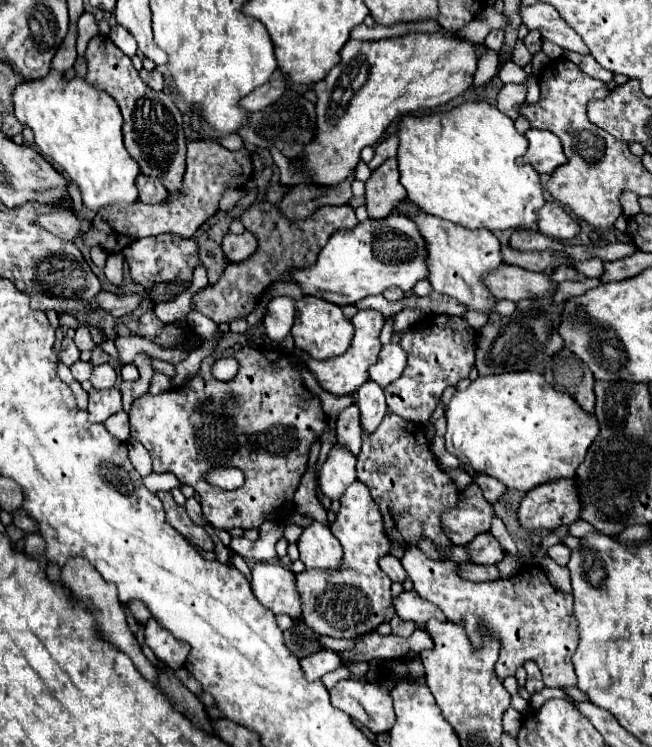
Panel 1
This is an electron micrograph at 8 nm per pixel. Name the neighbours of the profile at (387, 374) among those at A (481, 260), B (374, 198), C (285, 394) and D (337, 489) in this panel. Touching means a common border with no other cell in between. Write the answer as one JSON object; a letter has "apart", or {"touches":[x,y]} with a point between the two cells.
{"A":"apart","B":"apart","C":"apart","D":"apart"}

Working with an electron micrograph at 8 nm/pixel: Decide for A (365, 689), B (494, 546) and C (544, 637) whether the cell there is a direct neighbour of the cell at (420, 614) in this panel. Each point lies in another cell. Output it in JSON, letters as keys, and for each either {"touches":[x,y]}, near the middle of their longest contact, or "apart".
{"A":"apart","B":"apart","C":{"touches":[432,602]}}

